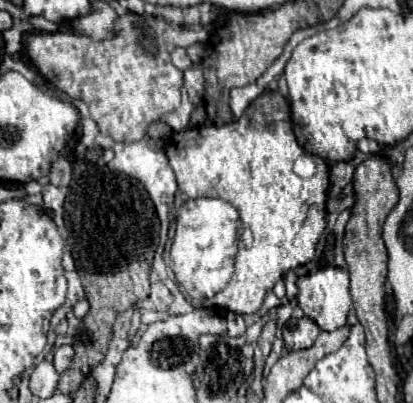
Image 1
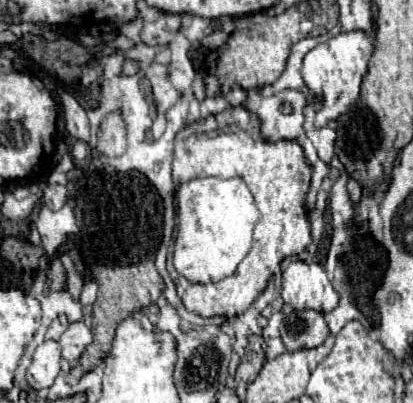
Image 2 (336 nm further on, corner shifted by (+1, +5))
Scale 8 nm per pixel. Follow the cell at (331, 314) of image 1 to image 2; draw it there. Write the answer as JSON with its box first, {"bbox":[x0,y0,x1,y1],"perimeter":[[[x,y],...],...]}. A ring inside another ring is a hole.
{"bbox":[282,261,338,313],"perimeter":[[[292,261],[282,273],[282,299],[294,309],[314,309],[320,313],[332,311],[338,305],[326,271],[318,263]]]}

